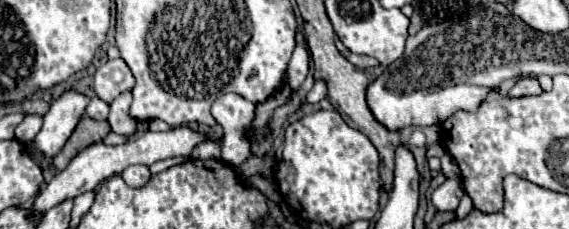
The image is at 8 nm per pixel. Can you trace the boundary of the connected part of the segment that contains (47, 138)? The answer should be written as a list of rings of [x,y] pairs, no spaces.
[[[66,89],[58,99],[52,101],[48,113],[44,115],[44,125],[34,139],[36,147],[46,157],[54,157],[64,147],[78,121],[82,119],[88,99],[90,97],[78,93],[76,89]]]

